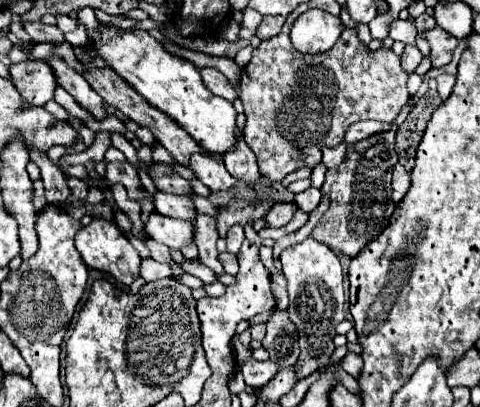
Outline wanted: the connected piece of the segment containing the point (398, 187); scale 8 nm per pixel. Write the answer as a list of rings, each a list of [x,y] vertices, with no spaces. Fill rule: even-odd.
[[[397,163],[395,169],[393,169],[393,183],[391,183],[391,187],[393,187],[393,201],[395,203],[399,203],[403,199],[403,195],[409,189],[409,185],[411,185],[409,173],[405,171],[405,167],[401,163]]]

